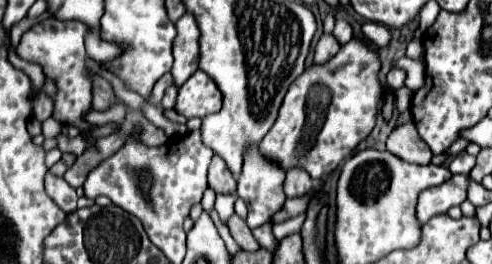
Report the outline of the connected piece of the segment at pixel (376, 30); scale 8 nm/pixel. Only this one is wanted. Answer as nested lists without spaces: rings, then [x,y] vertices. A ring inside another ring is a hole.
[[[365,22],[363,26],[361,26],[361,32],[363,32],[363,36],[375,46],[375,48],[387,48],[389,46],[389,42],[391,42],[391,32],[389,32],[389,28],[385,28],[385,26],[381,26],[381,24],[377,24],[377,22]]]

